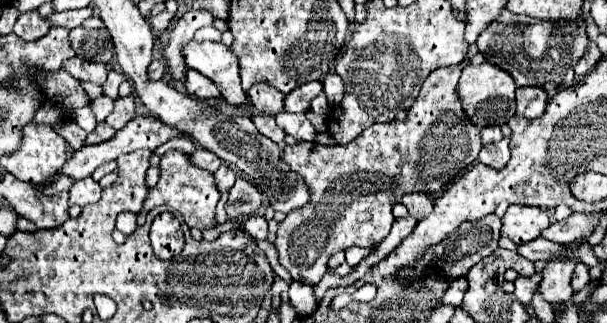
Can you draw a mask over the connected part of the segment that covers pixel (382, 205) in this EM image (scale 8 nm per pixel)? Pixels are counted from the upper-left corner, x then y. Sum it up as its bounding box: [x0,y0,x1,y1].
[276,59,482,285]

